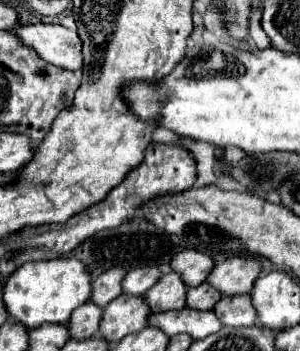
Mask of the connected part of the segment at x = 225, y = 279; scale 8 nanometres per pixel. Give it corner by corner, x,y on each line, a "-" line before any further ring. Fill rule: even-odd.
229,257
217,263
209,275
209,283
217,287
223,295
241,295
253,289
257,275
261,273
261,263
255,257

